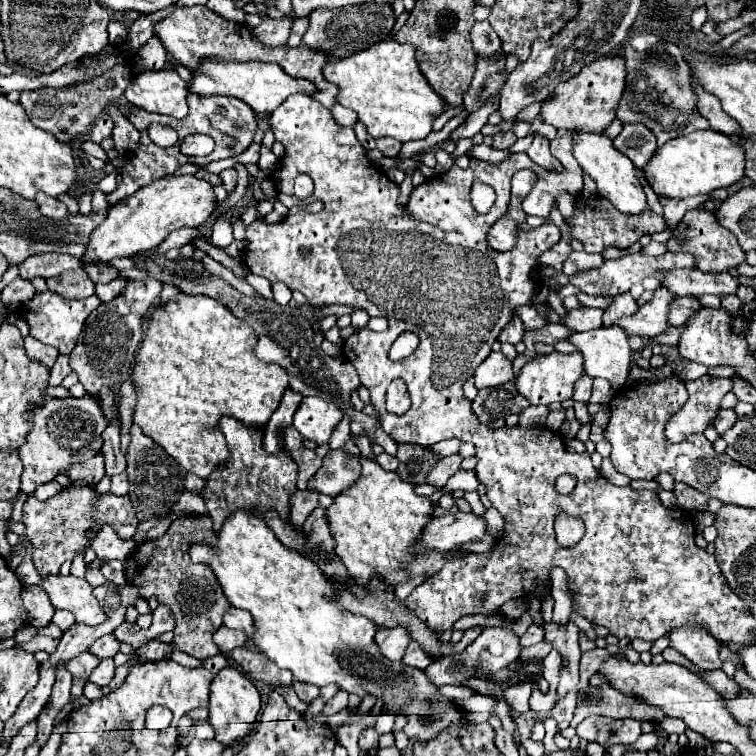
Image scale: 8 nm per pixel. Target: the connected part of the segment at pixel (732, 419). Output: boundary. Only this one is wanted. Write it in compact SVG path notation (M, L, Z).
M727 408L727 410L719 410L717 418L715 418L715 430L719 436L723 436L733 424L737 422L737 414L733 408Z

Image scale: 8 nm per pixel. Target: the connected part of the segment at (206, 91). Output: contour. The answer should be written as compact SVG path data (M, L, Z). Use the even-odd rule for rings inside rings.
M201 60L201 64L193 70L193 80L189 82L189 92L211 96L225 94L235 96L247 102L255 112L273 112L279 104L287 100L287 96L295 92L313 94L315 86L309 80L293 78L283 72L279 64L273 62L225 62L225 60Z

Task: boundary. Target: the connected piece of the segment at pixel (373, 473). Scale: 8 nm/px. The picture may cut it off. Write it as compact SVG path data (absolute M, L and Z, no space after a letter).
M361 456L361 476L359 476L359 480L351 488L339 492L333 498L333 504L325 510L327 510L329 530L331 530L331 536L335 540L335 554L341 558L349 576L353 576L353 580L357 584L363 584L363 586L369 584L369 578L375 572L375 574L383 576L391 586L397 586L399 582L409 580L417 574L427 574L431 578L439 572L439 566L445 564L441 552L431 552L431 554L427 554L427 552L425 554L411 554L409 552L409 544L413 544L421 536L423 526L431 520L433 504L427 498L417 496L413 492L413 484L403 482L397 476L397 472L383 470L371 458Z

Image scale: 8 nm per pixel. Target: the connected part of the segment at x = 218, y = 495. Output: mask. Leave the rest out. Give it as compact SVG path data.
M225 416L219 420L221 432L225 434L227 448L229 448L229 458L221 468L213 470L213 476L209 476L201 496L205 500L205 506L209 510L209 516L213 520L213 530L217 532L223 524L223 520L233 512L233 510L257 510L267 512L269 508L277 510L281 518L289 518L289 498L297 490L295 480L297 480L297 464L281 448L277 456L265 452L261 448L261 436L263 428L249 428L241 424L239 420L233 420L231 416Z

